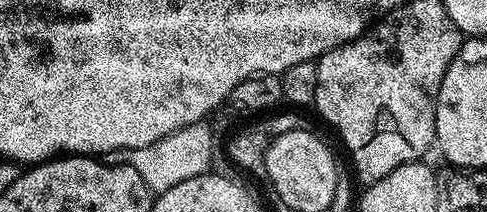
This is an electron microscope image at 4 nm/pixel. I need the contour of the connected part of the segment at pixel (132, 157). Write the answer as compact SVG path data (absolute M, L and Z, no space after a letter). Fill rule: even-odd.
M207 123L198 125L190 125L189 127L181 127L181 131L173 131L173 135L165 135L165 139L157 139L157 143L149 143L149 147L137 147L136 149L117 151L109 151L102 154L102 161L107 165L126 164L133 167L133 171L137 171L137 175L141 175L141 179L145 179L145 187L149 187L152 194L158 195L169 191L169 187L177 187L177 183L185 183L185 179L197 179L197 175L208 172L212 168L211 160L215 157L215 137L211 134L211 129Z

